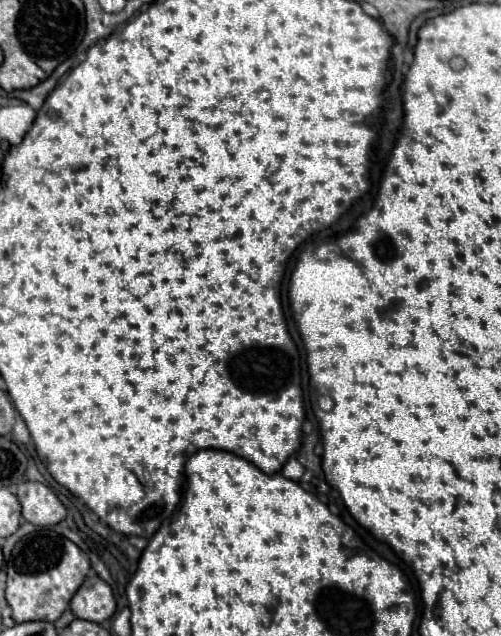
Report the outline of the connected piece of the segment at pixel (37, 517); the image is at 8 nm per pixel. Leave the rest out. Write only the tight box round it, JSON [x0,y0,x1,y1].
[17,482,67,526]

